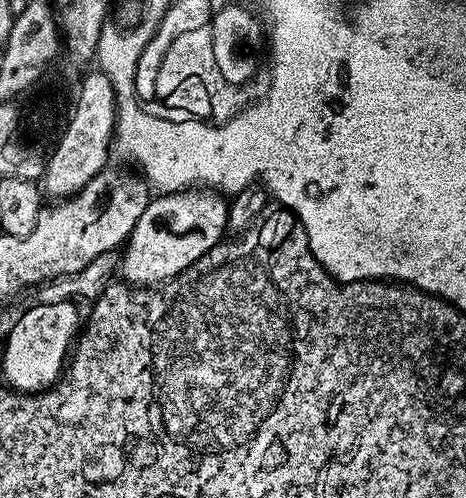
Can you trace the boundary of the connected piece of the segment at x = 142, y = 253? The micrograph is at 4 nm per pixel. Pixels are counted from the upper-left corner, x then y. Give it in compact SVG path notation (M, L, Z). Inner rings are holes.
M181 189L152 197L122 249L120 277L134 287L157 286L173 279L224 239L228 221L226 197L210 189Z

